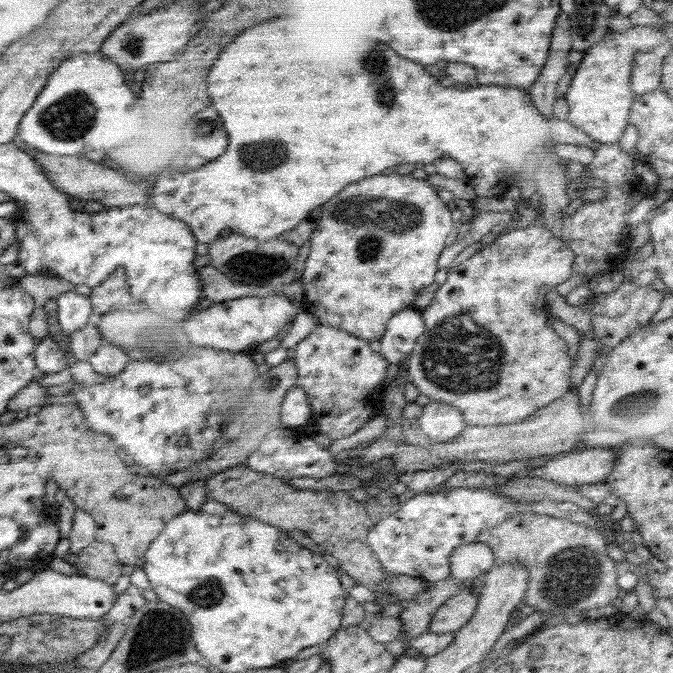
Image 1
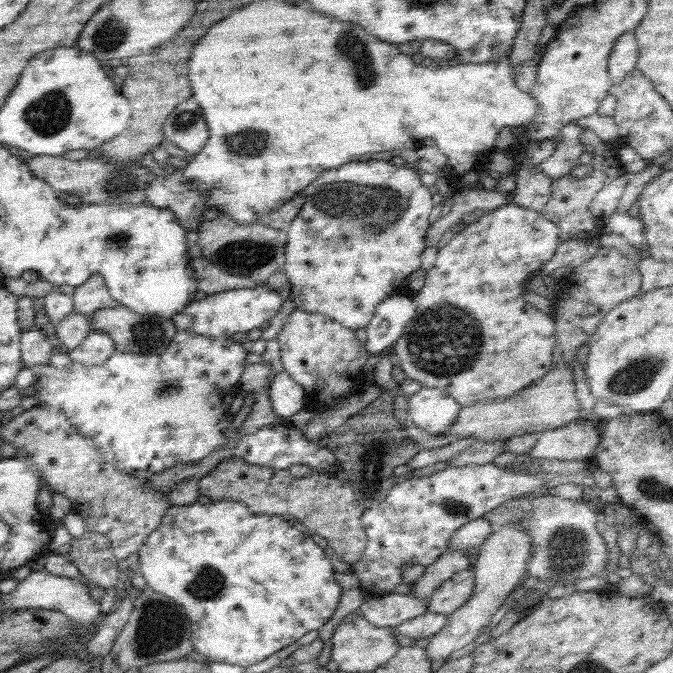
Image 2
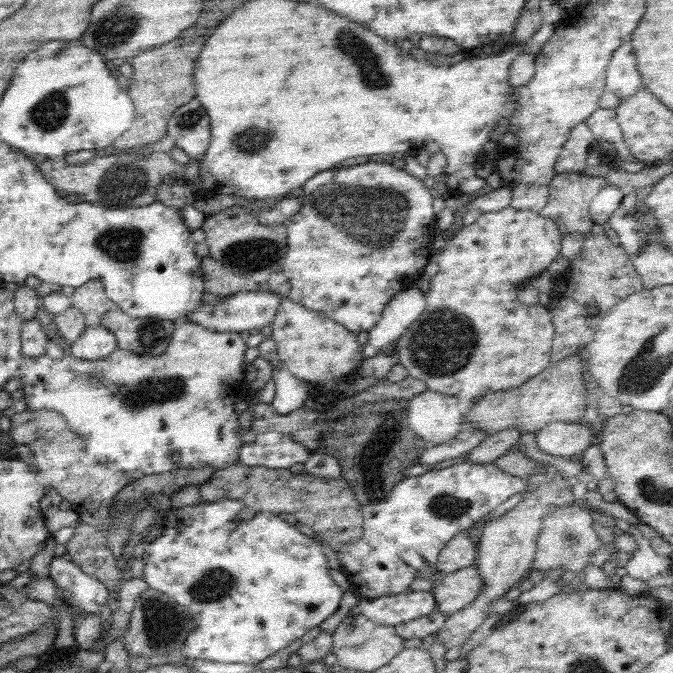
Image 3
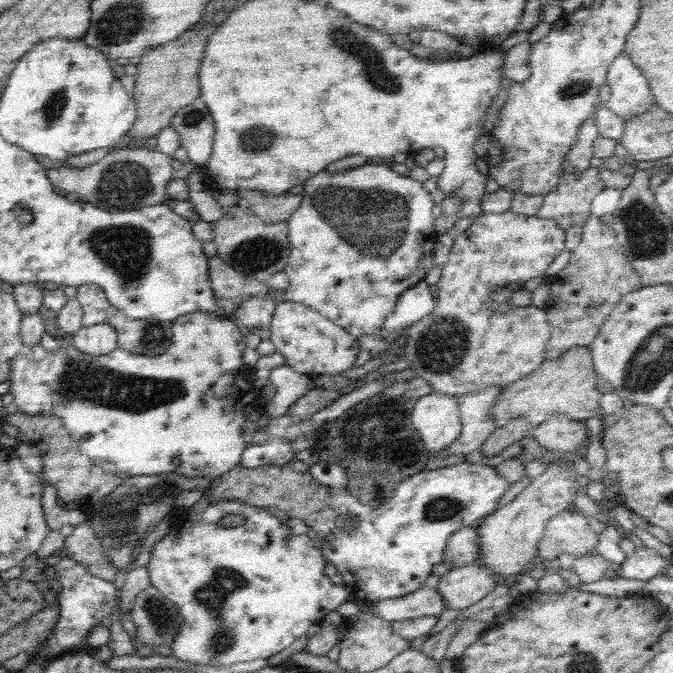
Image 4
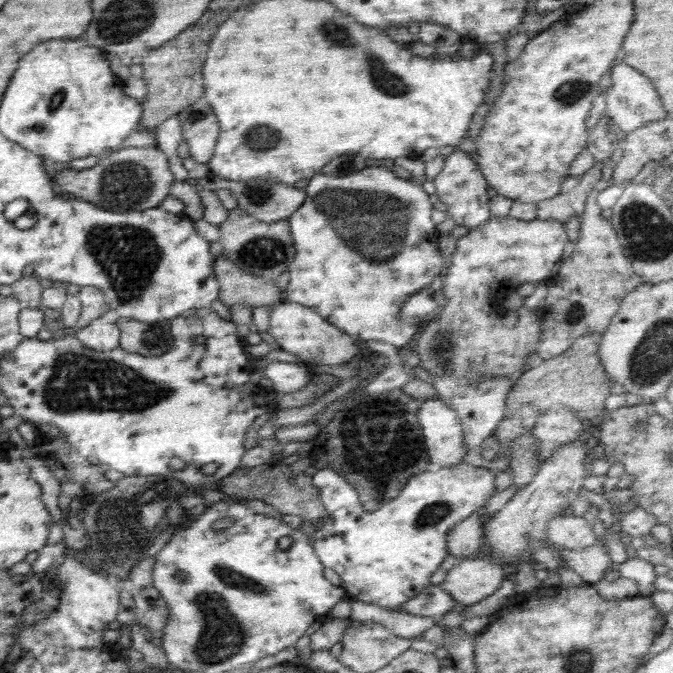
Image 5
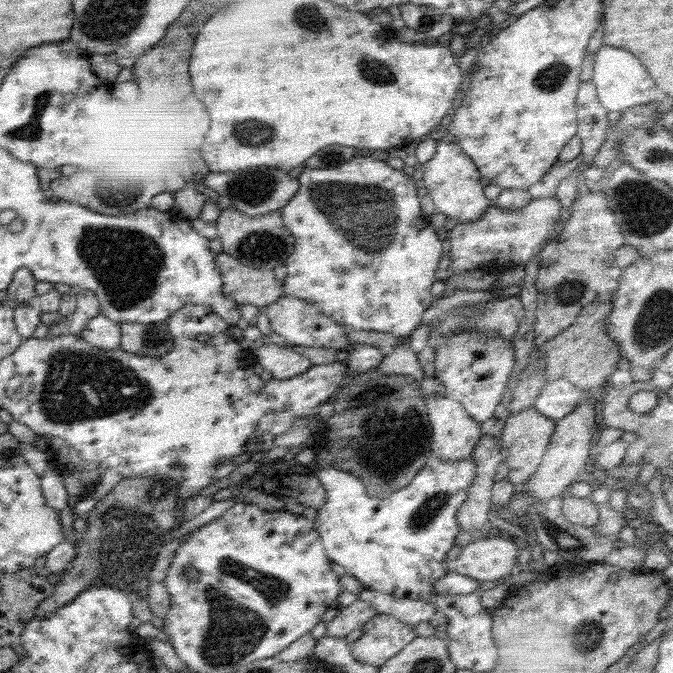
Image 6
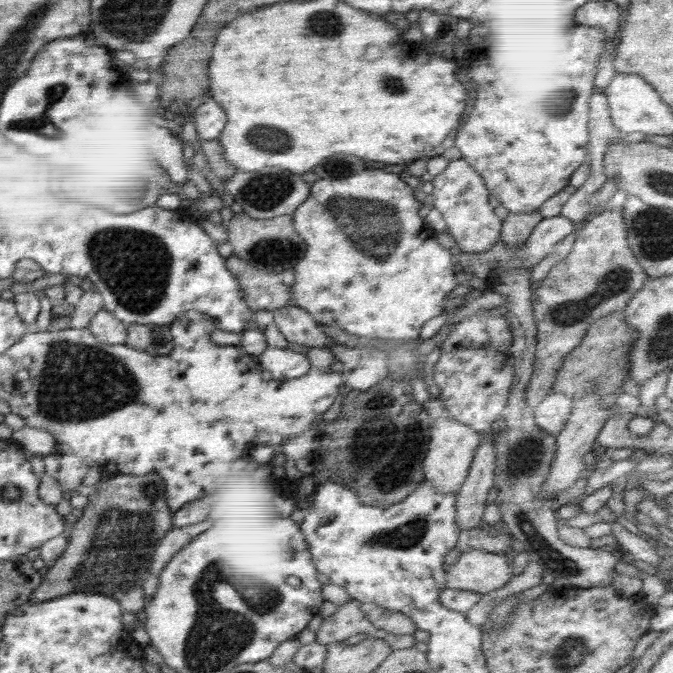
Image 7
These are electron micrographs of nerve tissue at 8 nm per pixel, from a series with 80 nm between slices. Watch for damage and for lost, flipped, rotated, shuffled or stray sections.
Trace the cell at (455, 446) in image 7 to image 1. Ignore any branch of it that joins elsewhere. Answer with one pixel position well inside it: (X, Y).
(441, 422)

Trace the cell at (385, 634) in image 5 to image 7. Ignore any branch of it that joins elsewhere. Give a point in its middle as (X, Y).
(345, 668)

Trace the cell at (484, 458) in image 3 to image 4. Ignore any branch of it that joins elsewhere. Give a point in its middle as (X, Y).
(515, 430)

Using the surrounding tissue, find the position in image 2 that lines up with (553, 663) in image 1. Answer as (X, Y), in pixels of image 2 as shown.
(552, 641)

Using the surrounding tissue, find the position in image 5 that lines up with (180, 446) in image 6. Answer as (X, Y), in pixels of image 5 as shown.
(177, 447)

